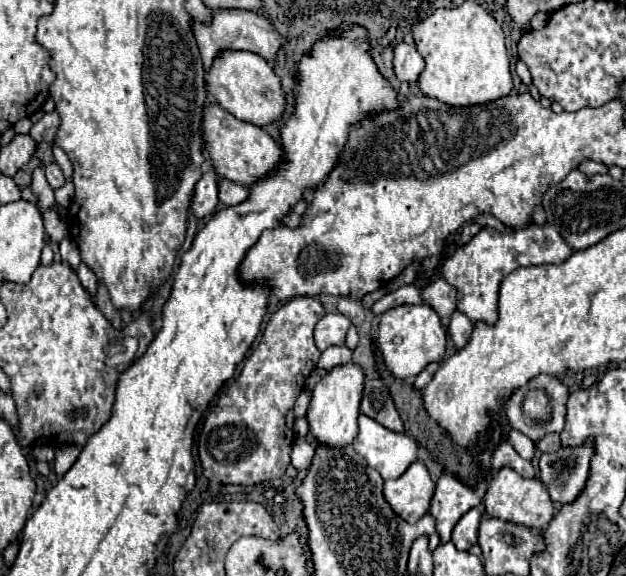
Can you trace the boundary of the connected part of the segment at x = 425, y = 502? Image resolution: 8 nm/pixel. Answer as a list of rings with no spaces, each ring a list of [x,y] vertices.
[[[417,460],[403,472],[403,476],[387,480],[383,494],[403,520],[415,524],[429,510],[435,494],[435,480],[431,478],[427,466]]]

